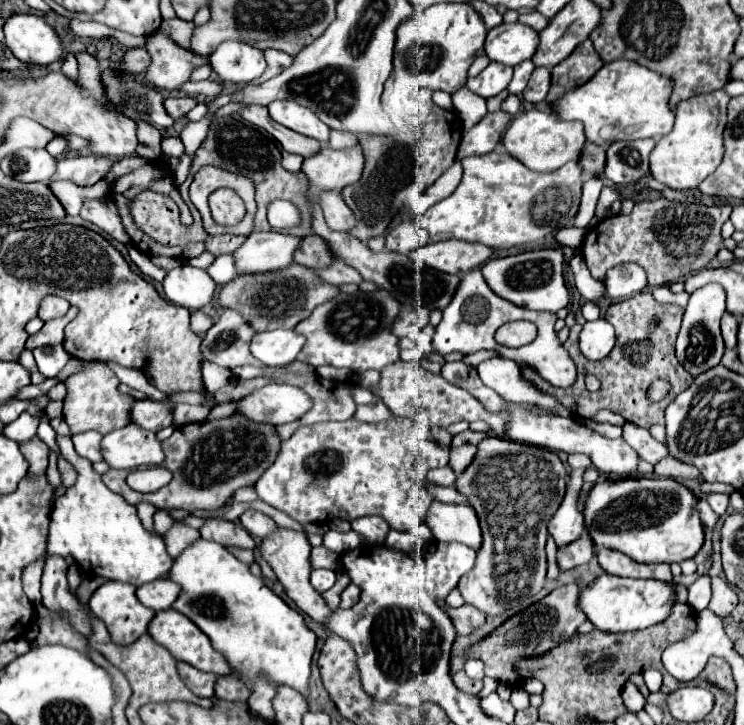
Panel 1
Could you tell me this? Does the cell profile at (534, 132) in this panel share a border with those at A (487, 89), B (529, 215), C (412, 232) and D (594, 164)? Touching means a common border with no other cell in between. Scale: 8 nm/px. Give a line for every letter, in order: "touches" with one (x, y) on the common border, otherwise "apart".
A: apart
B: touches (534, 169)
C: apart
D: touches (582, 152)

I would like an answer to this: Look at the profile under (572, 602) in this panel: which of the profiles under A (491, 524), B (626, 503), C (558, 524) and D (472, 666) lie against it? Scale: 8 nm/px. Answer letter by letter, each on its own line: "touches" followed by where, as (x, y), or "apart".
A: touches (526, 607)
B: apart
C: apart
D: touches (481, 661)

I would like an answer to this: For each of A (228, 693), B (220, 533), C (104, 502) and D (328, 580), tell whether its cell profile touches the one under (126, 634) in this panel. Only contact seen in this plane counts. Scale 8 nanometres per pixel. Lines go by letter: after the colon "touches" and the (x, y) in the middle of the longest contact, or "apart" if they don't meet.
A: apart
B: apart
C: touches (123, 581)
D: apart

